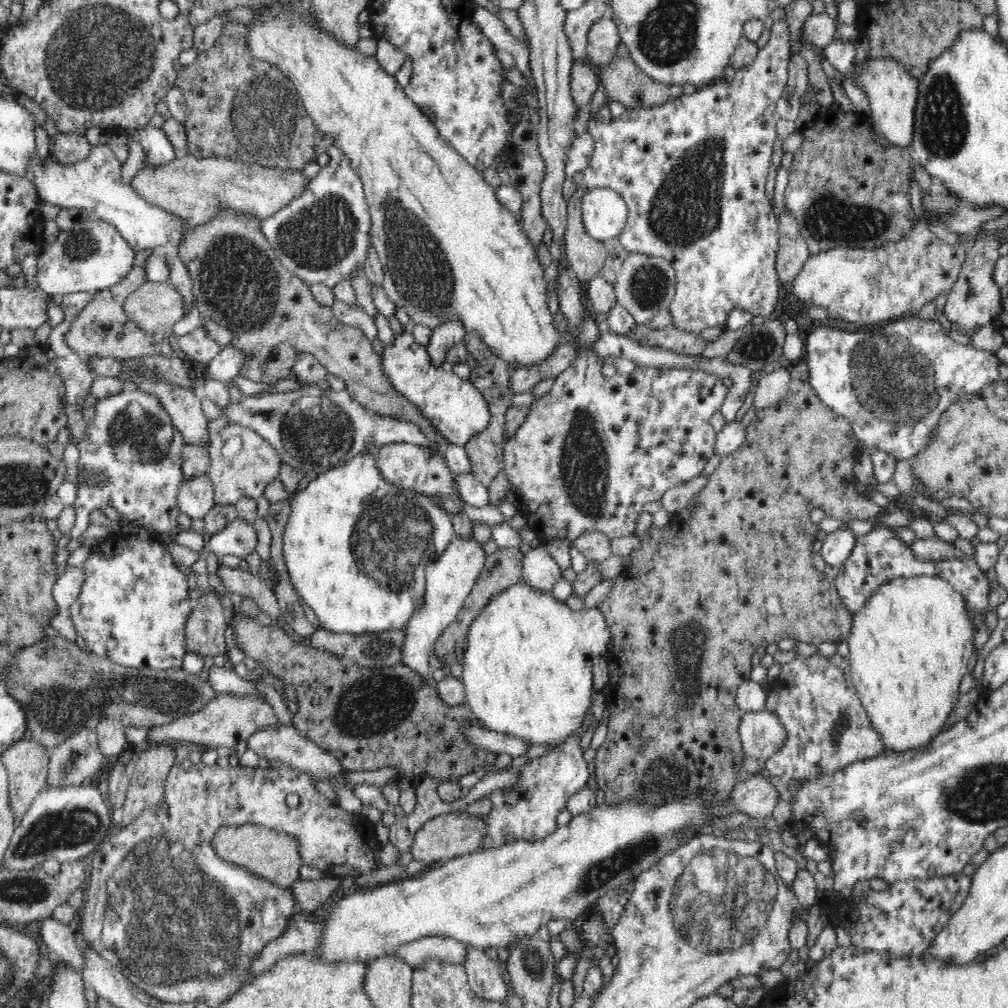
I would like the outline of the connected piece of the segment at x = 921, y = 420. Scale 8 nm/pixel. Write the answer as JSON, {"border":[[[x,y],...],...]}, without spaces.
{"border":[[[909,313],[907,316],[896,318],[895,320],[880,320],[878,325],[886,323],[886,333],[882,332],[881,336],[887,336],[887,340],[872,340],[865,339],[866,333],[862,330],[848,332],[842,330],[835,330],[826,323],[822,327],[814,327],[809,330],[808,335],[805,338],[804,344],[804,360],[808,363],[809,381],[812,385],[815,394],[820,398],[820,401],[828,406],[834,413],[842,416],[853,429],[853,434],[856,438],[864,443],[866,447],[870,449],[883,450],[884,453],[891,455],[897,461],[906,460],[908,458],[915,458],[920,455],[920,450],[924,450],[924,447],[929,445],[929,435],[933,434],[933,431],[937,430],[940,418],[944,415],[944,412],[948,410],[953,403],[956,403],[962,395],[972,395],[981,389],[984,389],[986,384],[990,382],[996,382],[1000,378],[998,373],[998,366],[1000,366],[1000,359],[996,353],[988,352],[986,350],[980,350],[975,348],[971,344],[961,345],[952,344],[954,350],[950,346],[946,346],[942,352],[936,352],[934,360],[930,362],[922,362],[918,360],[918,350],[922,350],[922,318],[917,316],[917,313]]]}

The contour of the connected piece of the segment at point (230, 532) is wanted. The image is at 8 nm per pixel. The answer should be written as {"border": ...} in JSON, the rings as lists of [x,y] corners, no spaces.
{"border":[[[236,518],[229,522],[222,532],[211,536],[206,550],[214,552],[219,558],[226,554],[245,558],[256,551],[257,544],[258,536],[253,523]]]}

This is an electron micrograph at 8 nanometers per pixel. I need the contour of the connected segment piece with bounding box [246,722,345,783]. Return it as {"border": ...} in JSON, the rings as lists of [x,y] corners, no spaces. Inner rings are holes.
{"border":[[[283,723],[266,726],[260,730],[256,730],[254,734],[248,736],[246,740],[247,748],[251,748],[259,757],[268,760],[280,760],[284,766],[290,766],[308,773],[313,778],[319,778],[328,783],[332,776],[338,776],[344,772],[344,767],[340,765],[340,761],[336,761],[336,757],[332,757],[330,753],[324,753],[324,749],[316,746],[316,743],[310,742],[309,738],[302,736],[296,727],[289,727]]]}

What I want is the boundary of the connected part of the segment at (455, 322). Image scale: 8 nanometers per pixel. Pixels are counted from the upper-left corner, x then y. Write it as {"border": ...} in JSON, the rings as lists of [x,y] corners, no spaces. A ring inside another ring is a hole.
{"border":[[[457,318],[446,320],[444,324],[433,328],[433,333],[430,337],[429,343],[425,346],[431,363],[434,366],[441,366],[442,362],[446,360],[446,352],[463,342],[465,331],[463,322]]]}

